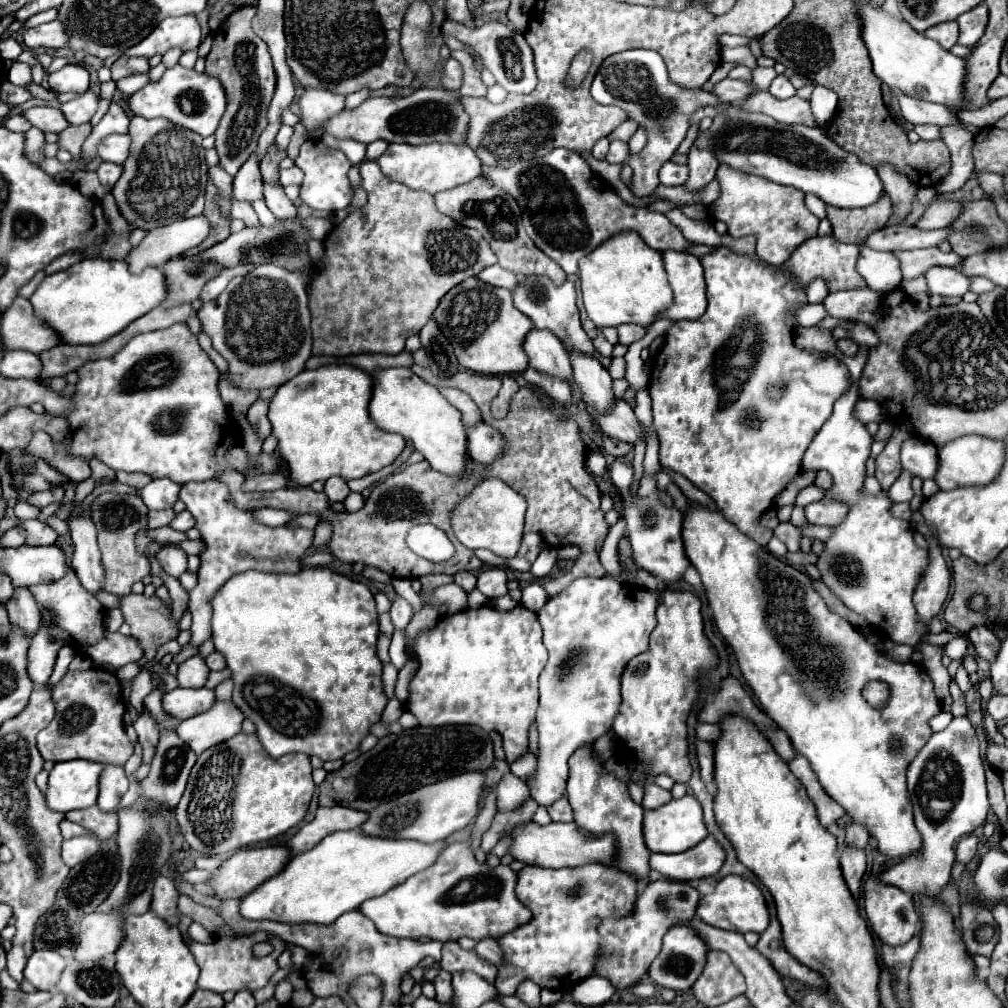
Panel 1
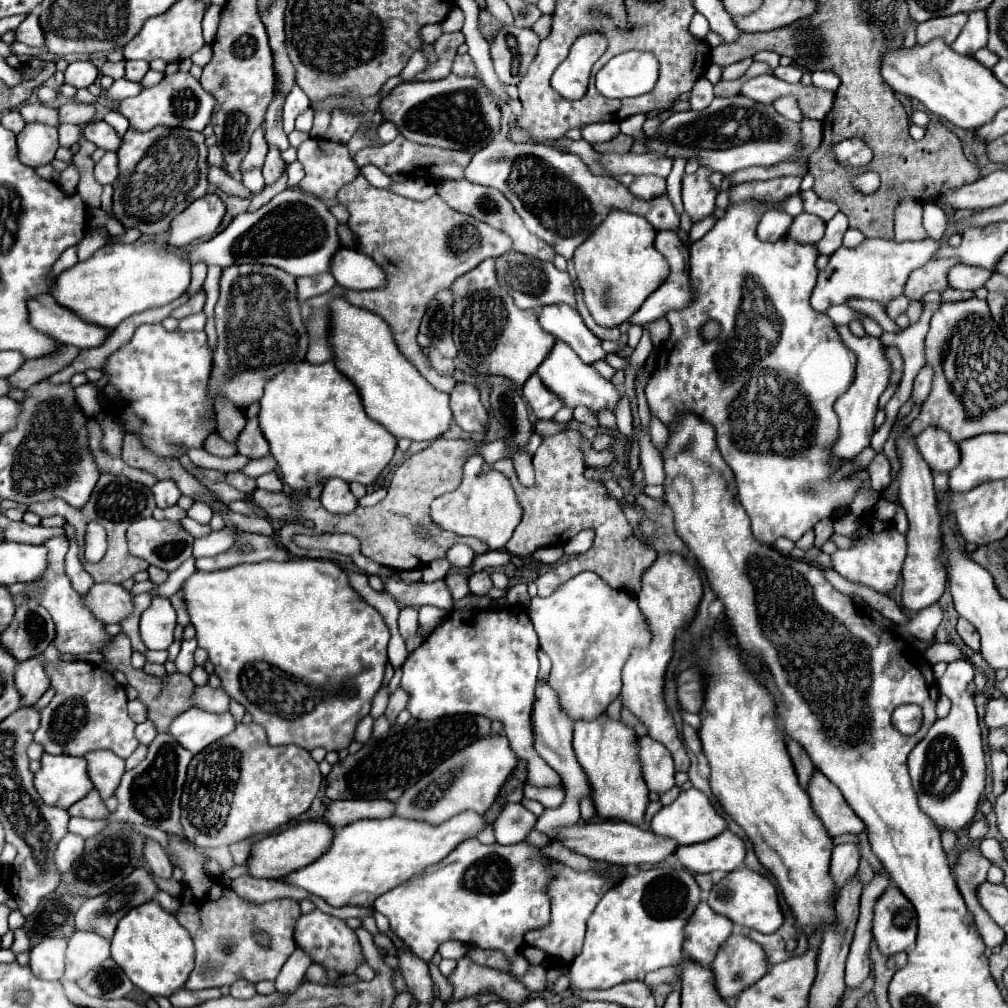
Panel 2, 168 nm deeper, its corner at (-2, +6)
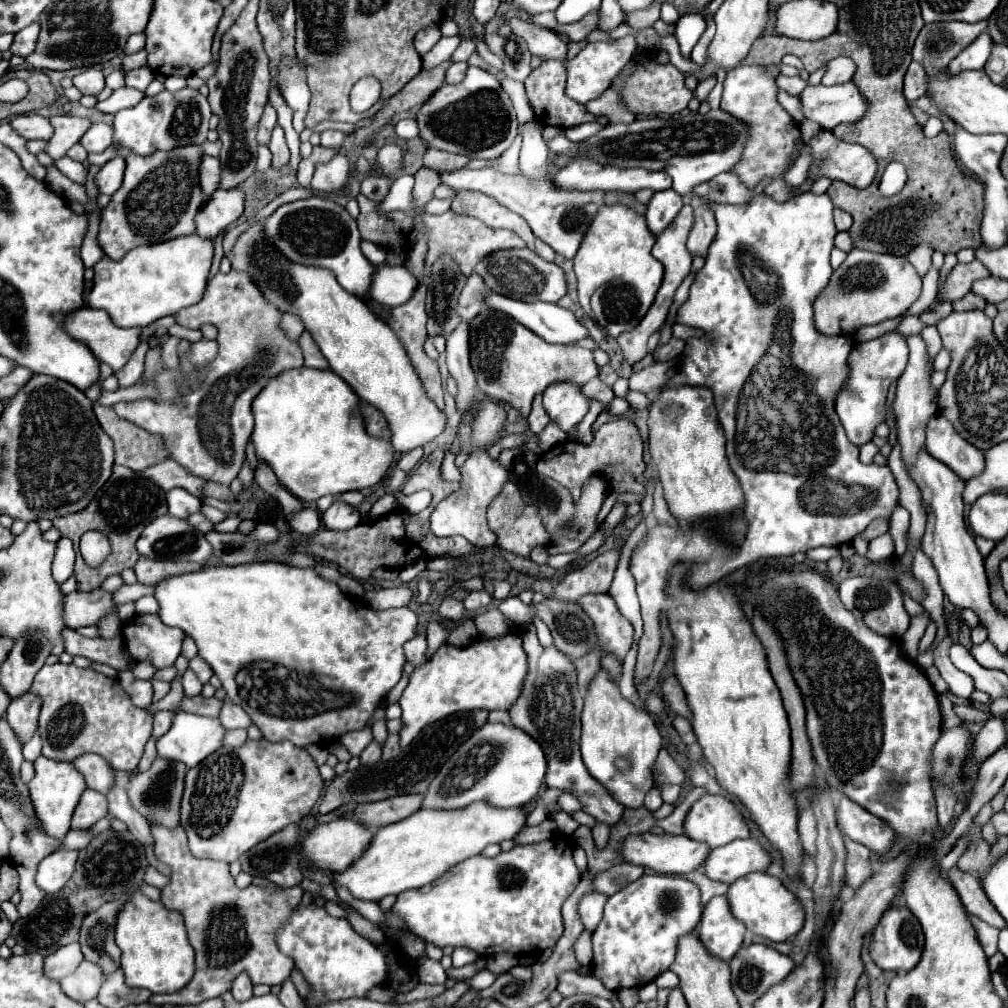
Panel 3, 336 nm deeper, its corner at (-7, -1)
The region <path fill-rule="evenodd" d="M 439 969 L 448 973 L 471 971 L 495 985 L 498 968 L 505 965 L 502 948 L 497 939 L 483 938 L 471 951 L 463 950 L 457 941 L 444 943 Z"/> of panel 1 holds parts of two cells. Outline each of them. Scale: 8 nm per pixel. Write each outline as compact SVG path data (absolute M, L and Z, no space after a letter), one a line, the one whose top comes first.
M483 938L476 944L474 950L480 958L490 961L490 964L494 964L498 968L505 965L503 950L500 948L497 939Z
M457 941L444 943L442 959L437 964L439 969L448 973L471 971L479 974L486 982L495 985L498 975L498 967L490 964L490 961L480 958L475 950L463 950Z

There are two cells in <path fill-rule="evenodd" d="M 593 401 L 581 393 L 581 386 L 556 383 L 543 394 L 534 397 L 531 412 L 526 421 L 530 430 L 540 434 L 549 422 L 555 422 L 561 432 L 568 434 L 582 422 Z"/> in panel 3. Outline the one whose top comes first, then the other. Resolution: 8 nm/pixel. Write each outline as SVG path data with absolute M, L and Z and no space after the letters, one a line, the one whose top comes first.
M556 383L542 394L543 409L550 422L555 422L561 432L566 434L582 422L593 403L581 393L581 386L570 383Z
M542 394L534 397L531 412L526 421L530 430L535 434L540 434L550 422L549 416L543 409Z

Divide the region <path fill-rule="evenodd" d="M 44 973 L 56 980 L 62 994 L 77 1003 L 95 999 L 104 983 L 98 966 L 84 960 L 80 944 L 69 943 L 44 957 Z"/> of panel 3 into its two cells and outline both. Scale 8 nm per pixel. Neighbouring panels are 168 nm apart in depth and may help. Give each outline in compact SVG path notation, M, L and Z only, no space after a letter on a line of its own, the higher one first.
M74 942L69 943L69 945L64 945L64 947L45 956L44 959L45 975L58 982L63 979L63 977L77 970L81 962L84 961L84 955L80 944Z
M84 960L76 971L58 981L62 994L67 995L77 1003L95 999L104 983L102 972L98 966Z

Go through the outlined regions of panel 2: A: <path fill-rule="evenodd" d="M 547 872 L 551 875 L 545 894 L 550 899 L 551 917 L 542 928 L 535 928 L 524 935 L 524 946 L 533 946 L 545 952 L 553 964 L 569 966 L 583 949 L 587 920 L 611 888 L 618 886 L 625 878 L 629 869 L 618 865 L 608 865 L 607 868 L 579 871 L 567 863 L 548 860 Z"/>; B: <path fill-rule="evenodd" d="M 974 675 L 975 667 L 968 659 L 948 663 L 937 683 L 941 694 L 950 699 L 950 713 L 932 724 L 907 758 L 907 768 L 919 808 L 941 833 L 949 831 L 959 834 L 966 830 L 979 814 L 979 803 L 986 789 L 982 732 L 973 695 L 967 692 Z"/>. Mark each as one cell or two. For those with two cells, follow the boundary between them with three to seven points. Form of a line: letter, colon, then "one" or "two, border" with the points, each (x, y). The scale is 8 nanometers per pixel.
A: one
B: one

